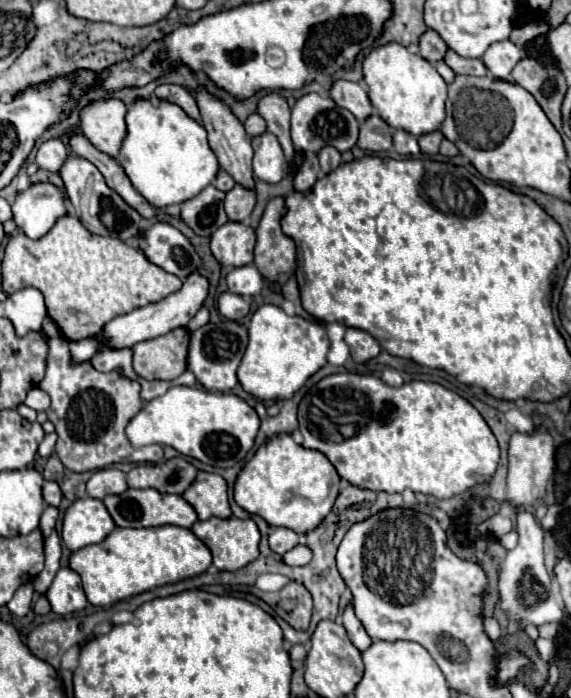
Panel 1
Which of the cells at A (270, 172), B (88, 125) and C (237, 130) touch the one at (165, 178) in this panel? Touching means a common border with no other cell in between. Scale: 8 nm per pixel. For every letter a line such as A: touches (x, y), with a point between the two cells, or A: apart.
A: apart
B: touches (124, 133)
C: touches (209, 145)

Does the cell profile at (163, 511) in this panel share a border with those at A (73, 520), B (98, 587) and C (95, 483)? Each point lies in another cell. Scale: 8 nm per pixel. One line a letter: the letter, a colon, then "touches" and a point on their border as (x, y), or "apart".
A: touches (109, 513)
B: touches (154, 526)
C: touches (115, 494)

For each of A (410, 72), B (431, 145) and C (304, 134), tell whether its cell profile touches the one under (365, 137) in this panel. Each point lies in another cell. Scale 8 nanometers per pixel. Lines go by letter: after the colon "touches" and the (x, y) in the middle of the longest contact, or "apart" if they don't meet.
A: touches (383, 119)
B: apart
C: touches (358, 133)

